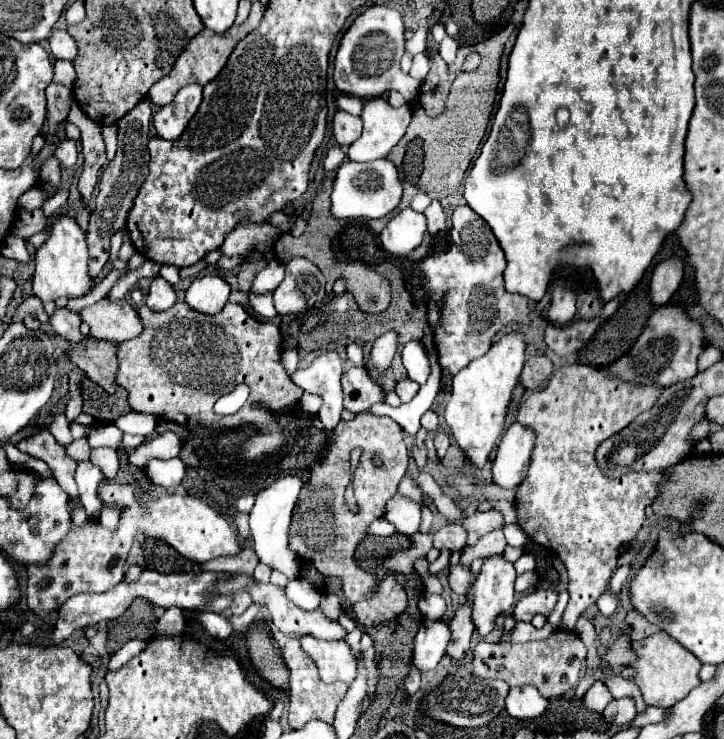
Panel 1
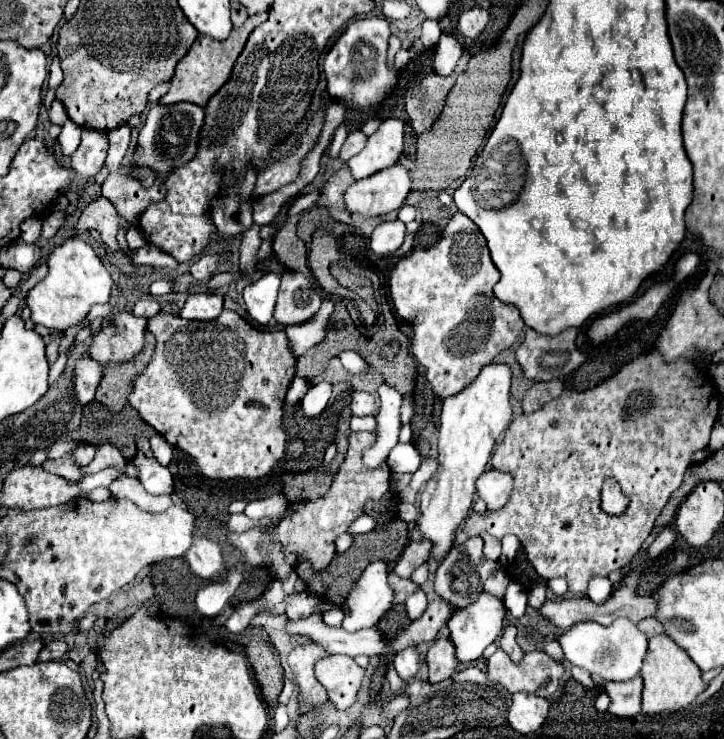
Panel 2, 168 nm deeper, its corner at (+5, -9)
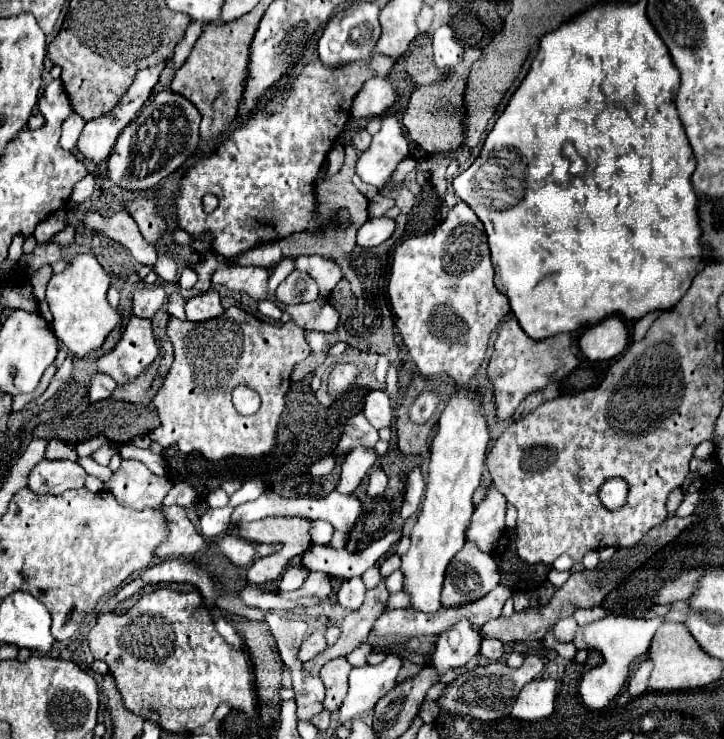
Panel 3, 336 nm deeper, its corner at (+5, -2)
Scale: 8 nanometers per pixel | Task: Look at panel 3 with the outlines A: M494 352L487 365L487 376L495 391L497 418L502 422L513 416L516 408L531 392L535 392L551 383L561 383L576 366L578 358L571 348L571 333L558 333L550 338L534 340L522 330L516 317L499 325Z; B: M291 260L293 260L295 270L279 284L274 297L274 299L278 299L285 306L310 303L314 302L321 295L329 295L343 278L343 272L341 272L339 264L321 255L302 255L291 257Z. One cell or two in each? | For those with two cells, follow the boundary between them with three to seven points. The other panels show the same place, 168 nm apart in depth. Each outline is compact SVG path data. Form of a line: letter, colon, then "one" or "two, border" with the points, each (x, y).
A: one
B: two, border (295, 270), (305, 271), (317, 284), (320, 295)

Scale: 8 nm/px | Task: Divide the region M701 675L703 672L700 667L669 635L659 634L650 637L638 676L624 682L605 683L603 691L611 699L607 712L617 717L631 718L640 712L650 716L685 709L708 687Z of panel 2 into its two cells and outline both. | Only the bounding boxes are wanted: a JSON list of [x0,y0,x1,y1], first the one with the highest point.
[[639,634,708,716],[605,674,643,718]]

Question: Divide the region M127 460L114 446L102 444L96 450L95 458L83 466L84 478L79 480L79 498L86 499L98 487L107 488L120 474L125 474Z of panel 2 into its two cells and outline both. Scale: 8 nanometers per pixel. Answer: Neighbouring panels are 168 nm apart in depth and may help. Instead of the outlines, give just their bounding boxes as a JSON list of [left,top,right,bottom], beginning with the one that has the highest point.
[[82,444,127,476],[78,466,121,498]]

